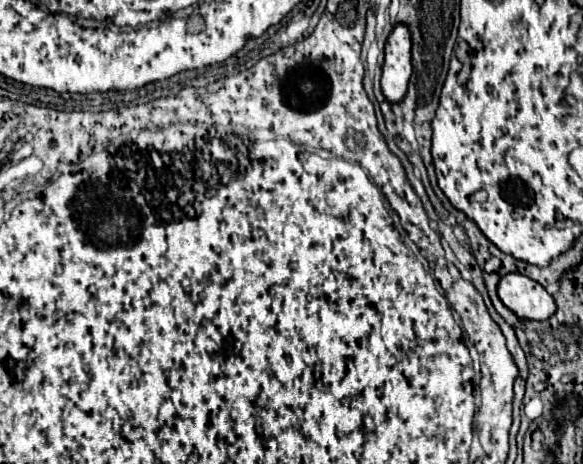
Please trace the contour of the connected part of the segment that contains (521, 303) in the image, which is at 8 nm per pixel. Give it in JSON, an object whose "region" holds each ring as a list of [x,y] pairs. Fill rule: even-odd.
{"region":[[[511,272],[499,280],[497,286],[501,302],[525,320],[547,320],[555,314],[555,300],[535,280]]]}

